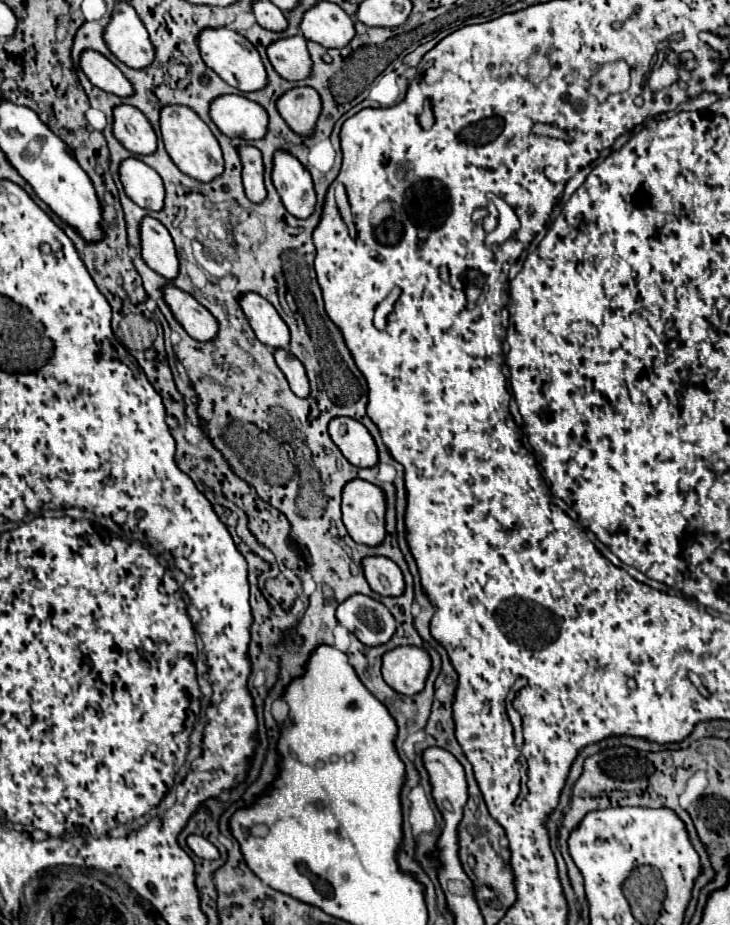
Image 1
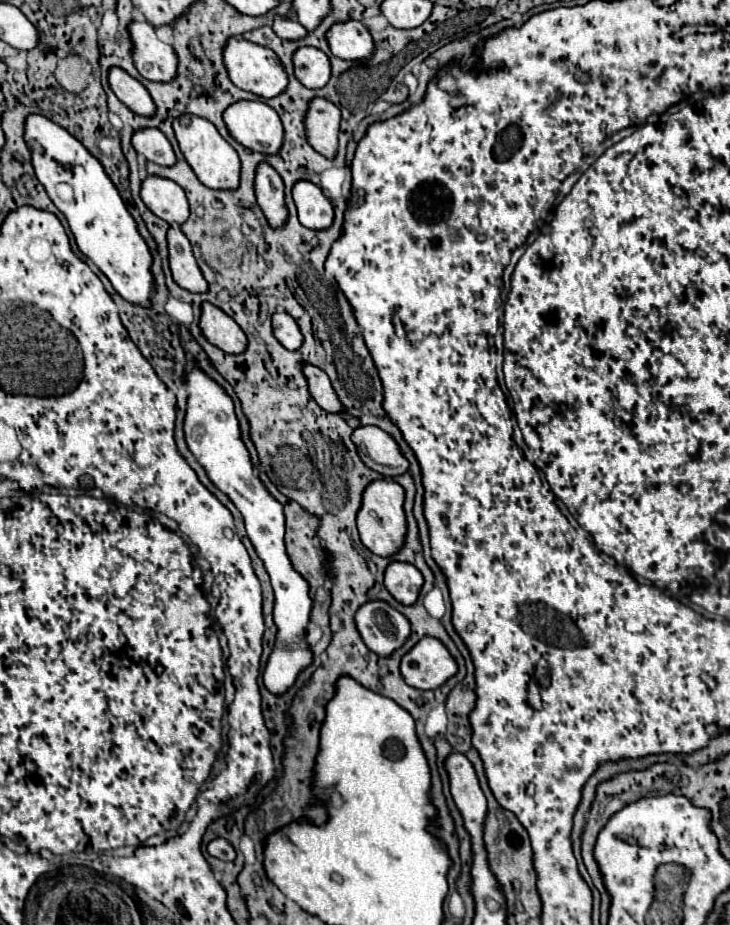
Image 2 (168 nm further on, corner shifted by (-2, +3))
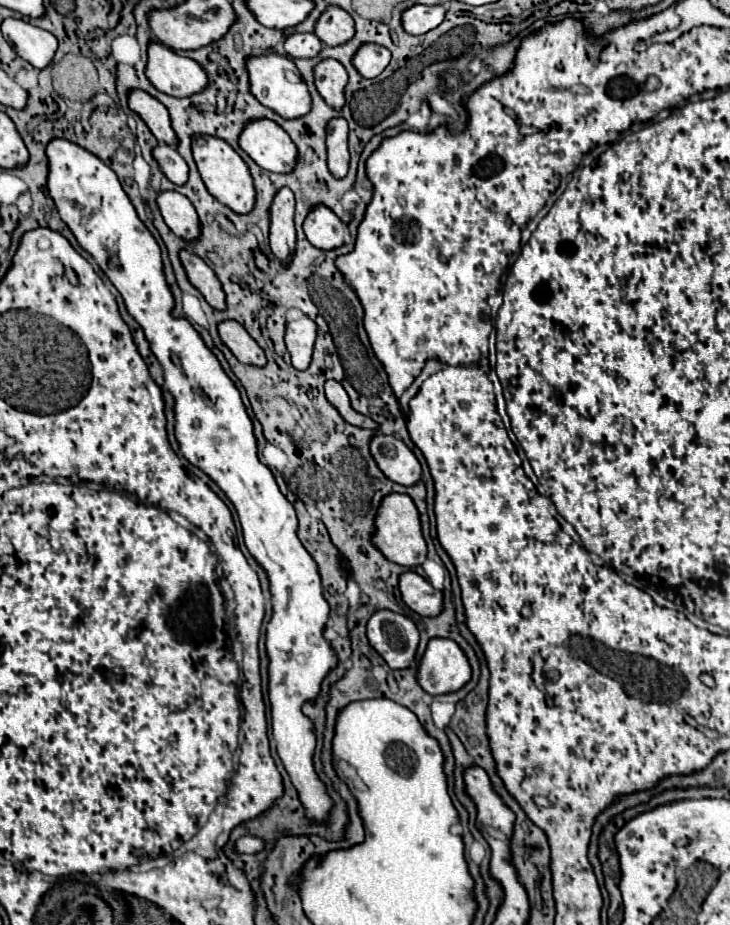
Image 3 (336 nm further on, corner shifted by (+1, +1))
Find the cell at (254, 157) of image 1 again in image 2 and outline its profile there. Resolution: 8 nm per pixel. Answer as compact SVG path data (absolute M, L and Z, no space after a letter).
M261 163L257 167L255 193L257 193L257 203L263 215L267 217L269 225L273 229L279 229L281 225L285 225L289 217L289 211L285 209L285 185L279 173L267 163Z

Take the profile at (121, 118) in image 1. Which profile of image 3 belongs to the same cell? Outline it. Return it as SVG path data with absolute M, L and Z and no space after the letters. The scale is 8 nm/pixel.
M158 143L154 149L152 149L152 157L156 159L160 171L176 185L182 185L186 183L188 179L188 165L186 161L178 155L178 151L172 147L172 145L166 145L166 143Z

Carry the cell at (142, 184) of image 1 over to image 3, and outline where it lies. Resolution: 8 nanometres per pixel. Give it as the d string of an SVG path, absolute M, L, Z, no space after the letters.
M160 191L156 197L156 205L164 217L164 223L172 229L176 237L192 241L200 235L198 215L190 199L176 191Z

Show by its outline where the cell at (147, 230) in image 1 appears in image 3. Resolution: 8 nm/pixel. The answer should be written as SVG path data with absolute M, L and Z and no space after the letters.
M180 249L180 261L184 265L188 281L204 295L208 305L212 305L214 309L224 309L226 307L224 291L214 275L214 271L198 255L194 255L186 249Z

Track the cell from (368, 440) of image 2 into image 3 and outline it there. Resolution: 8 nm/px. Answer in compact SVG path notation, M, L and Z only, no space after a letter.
M374 435L370 439L370 455L380 471L394 483L414 485L420 479L422 467L414 453L394 435Z

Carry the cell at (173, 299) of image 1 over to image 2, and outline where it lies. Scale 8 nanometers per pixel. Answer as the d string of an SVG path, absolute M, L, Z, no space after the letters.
M203 303L199 327L205 333L205 337L225 353L239 355L247 349L247 337L243 329L229 315L225 315L219 307L211 303Z

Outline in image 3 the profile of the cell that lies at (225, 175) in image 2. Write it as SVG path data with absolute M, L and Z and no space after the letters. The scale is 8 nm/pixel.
M192 135L192 157L210 195L214 195L220 203L228 205L236 213L246 213L250 207L254 207L254 185L248 165L224 139L212 135Z

